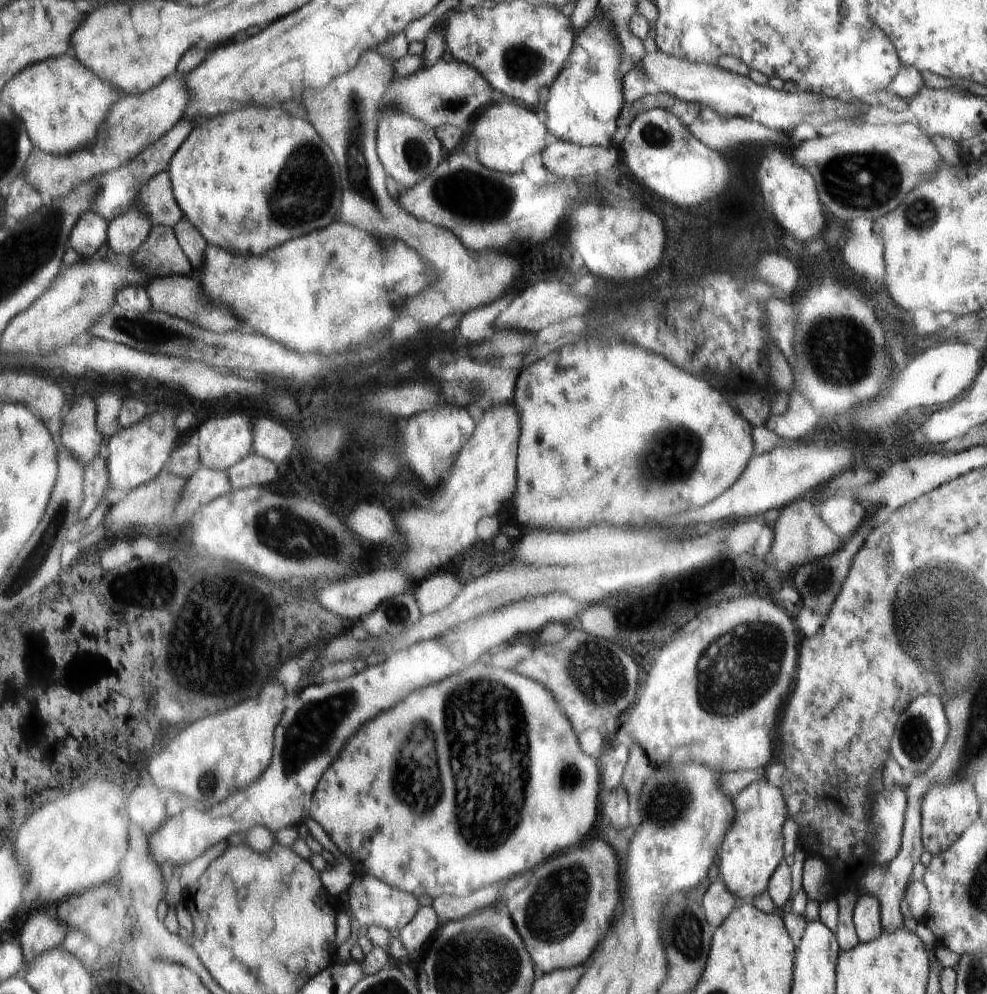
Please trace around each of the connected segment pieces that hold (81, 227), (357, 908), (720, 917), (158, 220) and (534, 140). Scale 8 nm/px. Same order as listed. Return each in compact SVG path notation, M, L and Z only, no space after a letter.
M96 211L86 213L73 230L70 246L88 259L102 255L108 249L110 225Z
M360 873L349 885L349 904L351 913L356 917L361 926L382 926L389 932L400 930L408 924L418 909L418 898L415 894L392 888L389 884L382 882L372 875Z
M719 877L717 880L718 882L715 881L712 886L708 887L704 894L704 902L702 902L710 918L710 926L714 928L726 922L729 914L736 908L736 898L732 896L729 887Z
M171 171L157 174L148 184L142 185L137 204L151 216L154 227L175 229L185 219L184 211L175 195Z
M511 100L494 103L474 123L472 137L478 139L478 160L493 171L518 174L522 170L522 162L532 154L540 154L546 146L546 126L538 120L534 112L530 112L529 107L522 108L519 103Z

